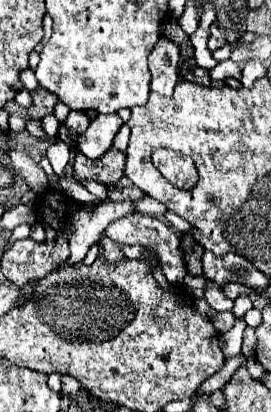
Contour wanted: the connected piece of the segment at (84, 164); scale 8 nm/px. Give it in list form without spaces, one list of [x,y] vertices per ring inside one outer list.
[[[111,147],[103,157],[95,159],[95,161],[87,159],[83,153],[77,151],[73,177],[77,181],[93,179],[103,185],[111,185],[123,177],[123,169],[125,169],[125,153],[117,151],[115,147]]]

